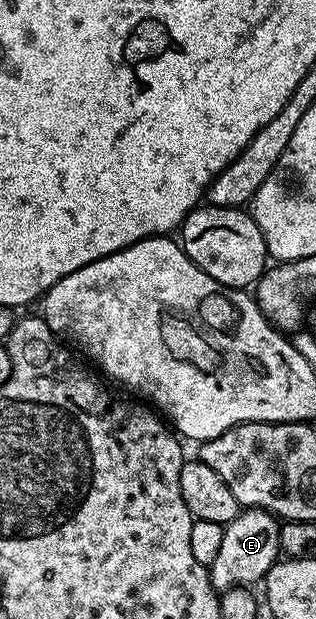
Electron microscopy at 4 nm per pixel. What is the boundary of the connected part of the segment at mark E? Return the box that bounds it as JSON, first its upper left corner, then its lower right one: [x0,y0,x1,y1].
[209,507,281,592]

